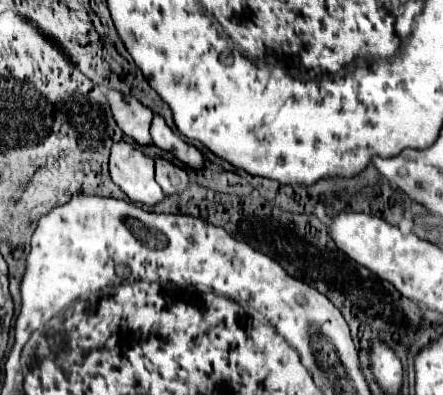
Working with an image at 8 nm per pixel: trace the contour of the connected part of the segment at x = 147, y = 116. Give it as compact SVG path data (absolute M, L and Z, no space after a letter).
M109 91L107 101L117 125L125 131L125 135L133 137L141 145L149 145L149 125L153 119L153 111L141 101L125 101L121 91Z

